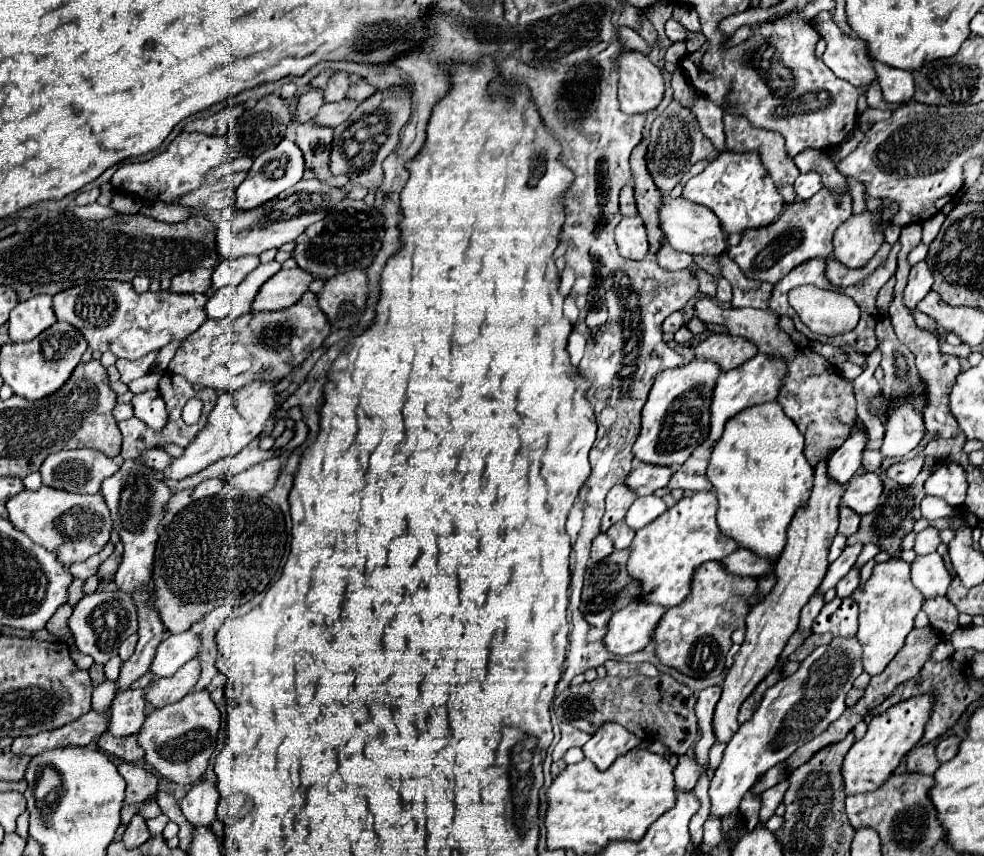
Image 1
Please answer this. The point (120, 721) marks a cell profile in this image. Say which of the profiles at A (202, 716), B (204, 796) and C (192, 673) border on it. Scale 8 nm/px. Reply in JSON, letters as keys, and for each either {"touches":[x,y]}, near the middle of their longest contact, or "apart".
{"A":{"touches":[143,723]},"B":"apart","C":{"touches":[145,698]}}

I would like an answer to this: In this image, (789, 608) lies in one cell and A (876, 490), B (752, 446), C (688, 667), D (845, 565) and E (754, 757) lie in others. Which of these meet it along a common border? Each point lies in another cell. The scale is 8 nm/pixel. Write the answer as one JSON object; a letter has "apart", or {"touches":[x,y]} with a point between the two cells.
{"A":{"touches":[843,494]},"B":{"touches":[795,512]},"C":{"touches":[746,616]},"D":{"touches":[823,578]},"E":{"touches":[733,733]}}

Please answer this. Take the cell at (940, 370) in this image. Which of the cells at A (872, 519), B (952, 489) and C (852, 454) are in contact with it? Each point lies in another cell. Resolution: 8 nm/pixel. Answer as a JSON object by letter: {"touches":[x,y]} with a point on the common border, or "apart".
{"A":{"touches":[934,455]},"B":{"touches":[957,463]},"C":"apart"}

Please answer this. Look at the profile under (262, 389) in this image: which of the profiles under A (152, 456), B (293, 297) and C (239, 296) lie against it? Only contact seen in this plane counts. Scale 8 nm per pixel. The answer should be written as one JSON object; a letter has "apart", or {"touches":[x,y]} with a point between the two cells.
{"A":{"touches":[168,466]},"B":"apart","C":"apart"}

